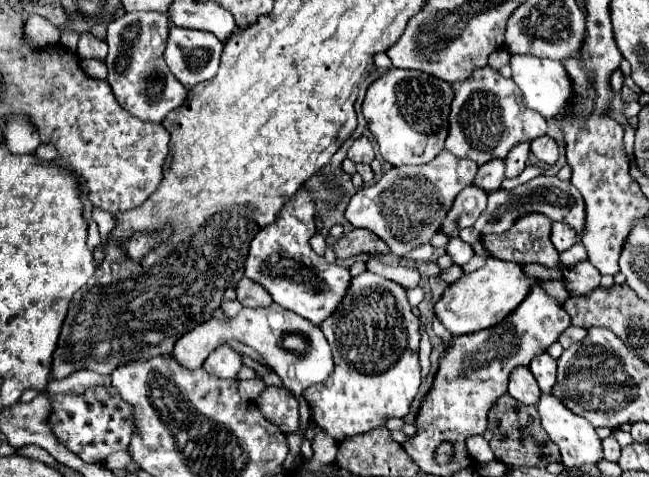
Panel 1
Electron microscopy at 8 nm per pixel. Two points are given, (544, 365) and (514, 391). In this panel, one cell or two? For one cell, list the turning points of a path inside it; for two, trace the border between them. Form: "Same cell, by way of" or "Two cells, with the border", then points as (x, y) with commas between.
Two cells, with the border (528, 366), (528, 368), (531, 370), (531, 373), (533, 373), (533, 375), (535, 376), (535, 379), (537, 380), (539, 387), (541, 388), (542, 394)

